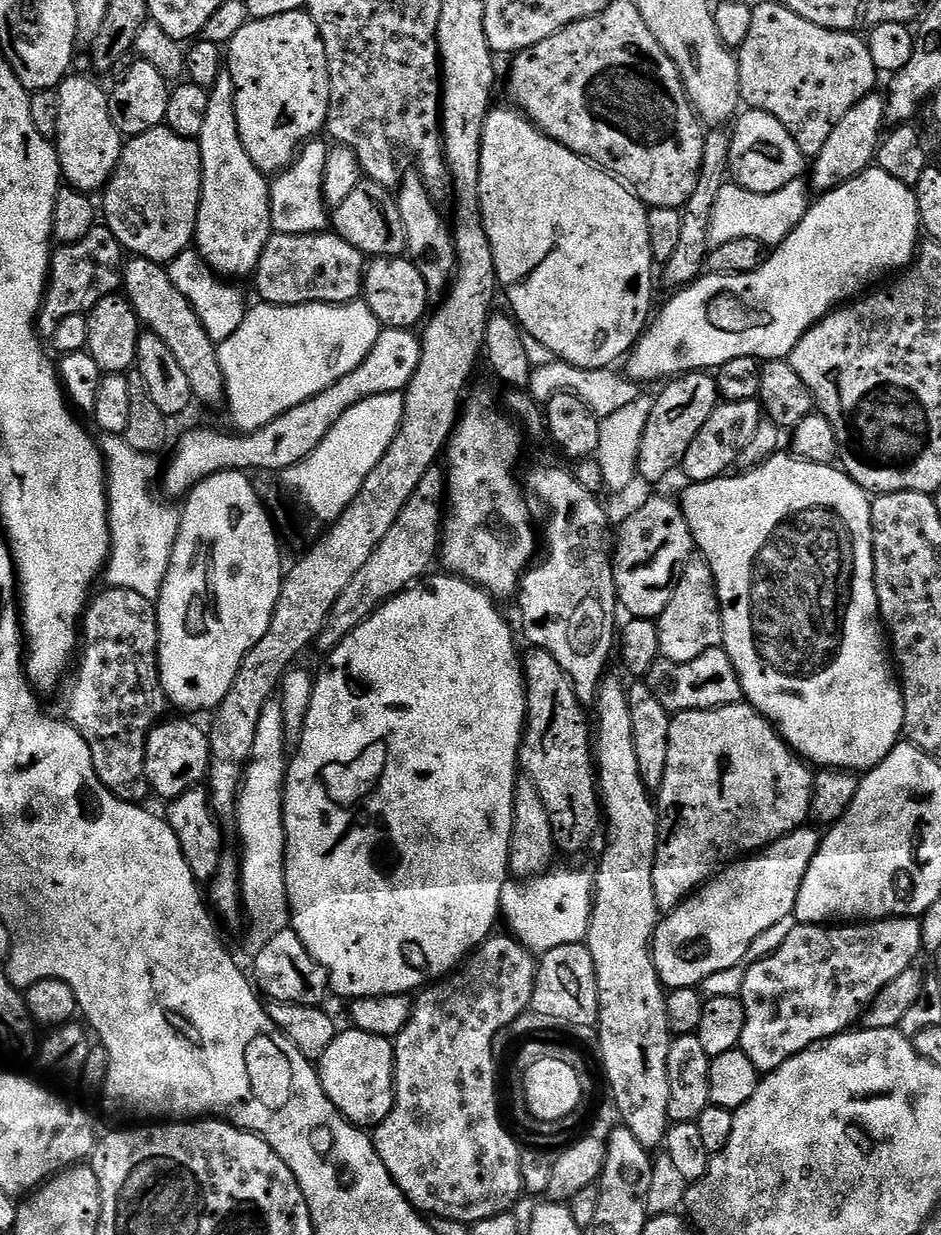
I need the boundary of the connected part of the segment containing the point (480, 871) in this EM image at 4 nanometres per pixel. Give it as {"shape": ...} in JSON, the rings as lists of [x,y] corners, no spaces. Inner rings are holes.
{"shape":[[[455,574],[443,575],[429,575],[419,586],[387,600],[323,657],[324,665],[314,676],[314,694],[304,729],[295,745],[296,757],[291,757],[284,781],[284,829],[288,835],[284,873],[290,927],[302,938],[306,950],[327,970],[331,991],[345,996],[348,1002],[365,1000],[368,996],[412,994],[449,975],[493,935],[495,928],[492,927],[502,916],[500,899],[510,879],[508,855],[514,790],[524,725],[528,722],[522,656],[519,651],[516,653],[516,636],[507,618],[496,609],[497,601],[478,584],[471,584]]]}

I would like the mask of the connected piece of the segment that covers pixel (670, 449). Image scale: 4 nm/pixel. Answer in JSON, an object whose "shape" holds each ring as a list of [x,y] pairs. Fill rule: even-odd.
{"shape":[[[704,370],[683,373],[669,379],[661,388],[664,389],[660,397],[657,395],[652,402],[636,467],[639,479],[649,480],[652,484],[666,479],[675,468],[677,471],[683,465],[686,450],[690,450],[690,442],[694,442],[698,430],[706,426],[706,418],[714,414],[717,404],[722,400],[720,391],[716,389],[715,375]]]}

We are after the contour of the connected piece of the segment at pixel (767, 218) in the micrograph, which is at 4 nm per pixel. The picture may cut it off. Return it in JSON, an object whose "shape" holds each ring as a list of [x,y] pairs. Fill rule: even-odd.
{"shape":[[[803,179],[774,190],[774,194],[754,194],[735,182],[725,183],[718,202],[714,202],[714,214],[710,214],[709,245],[734,242],[734,238],[754,238],[766,246],[781,244],[797,226],[810,207],[810,188]]]}

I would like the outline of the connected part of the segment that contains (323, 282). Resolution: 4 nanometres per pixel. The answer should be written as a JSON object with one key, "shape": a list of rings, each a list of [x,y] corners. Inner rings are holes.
{"shape":[[[273,233],[254,273],[263,303],[274,305],[349,304],[363,293],[366,257],[336,233]]]}

